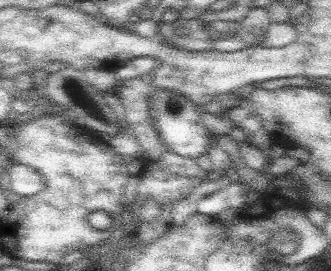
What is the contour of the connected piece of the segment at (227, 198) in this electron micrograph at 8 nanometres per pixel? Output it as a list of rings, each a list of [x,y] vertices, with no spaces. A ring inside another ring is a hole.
[[[236,178],[227,182],[225,188],[198,201],[197,211],[217,219],[227,209],[243,210],[247,203],[248,188]]]

